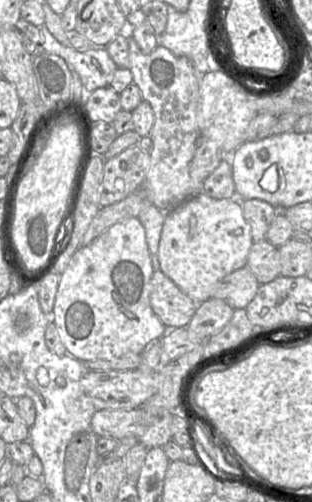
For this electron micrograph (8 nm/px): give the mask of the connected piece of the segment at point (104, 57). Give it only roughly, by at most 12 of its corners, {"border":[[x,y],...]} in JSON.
{"border":[[39,28],[44,51],[76,71],[86,93],[110,85],[118,67],[105,47],[78,51]]}

